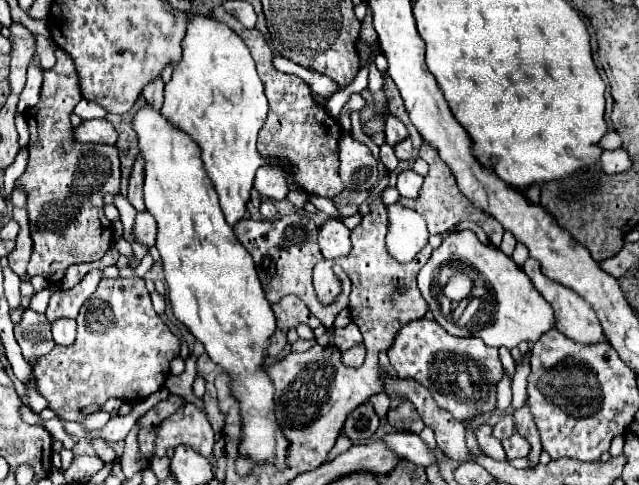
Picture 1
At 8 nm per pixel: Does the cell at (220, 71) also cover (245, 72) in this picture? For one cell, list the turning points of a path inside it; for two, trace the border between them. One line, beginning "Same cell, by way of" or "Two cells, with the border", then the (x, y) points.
Same cell, by way of (233, 74)

